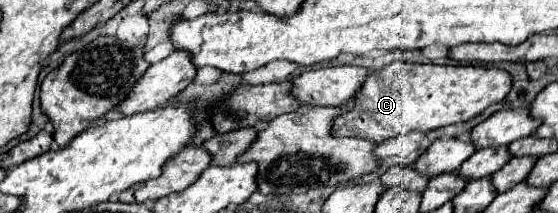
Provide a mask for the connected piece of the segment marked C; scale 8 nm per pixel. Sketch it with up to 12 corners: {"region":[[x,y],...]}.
{"region":[[397,61],[335,135],[387,141],[469,121],[511,91],[505,69]]}

